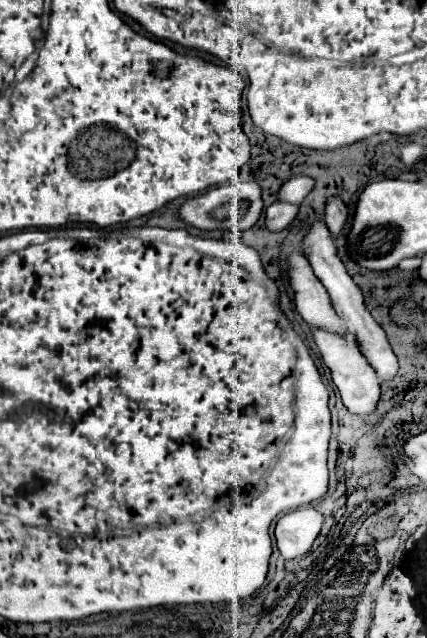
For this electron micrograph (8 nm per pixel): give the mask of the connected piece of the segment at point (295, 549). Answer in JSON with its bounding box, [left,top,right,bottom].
[275,506,323,560]

